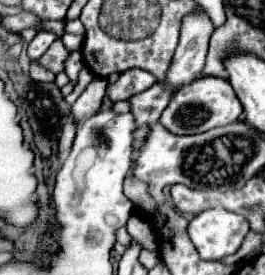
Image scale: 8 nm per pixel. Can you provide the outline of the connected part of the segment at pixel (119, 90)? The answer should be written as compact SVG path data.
M129 69L125 73L121 73L121 77L115 83L107 85L107 97L111 99L111 103L121 101L121 99L131 99L133 95L149 89L155 83L153 75L147 75L147 71L137 71L137 69Z

